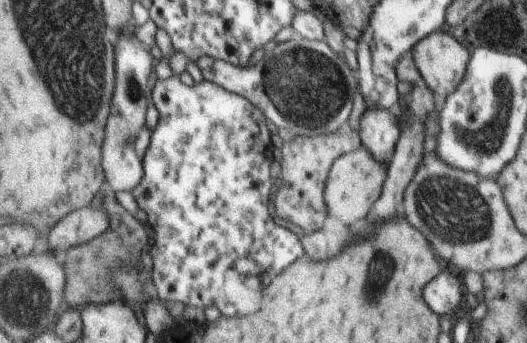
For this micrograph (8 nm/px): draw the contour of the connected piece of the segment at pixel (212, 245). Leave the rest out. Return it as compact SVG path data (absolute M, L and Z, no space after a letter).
M174 75L168 80L158 78L154 83L152 92L153 103L158 107L161 117L157 127L153 130L151 141L145 156L143 165L145 175L143 181L132 191L132 194L139 202L139 208L147 214L149 226L154 230L155 243L149 254L153 260L153 282L161 300L180 301L188 306L195 306L197 309L204 309L206 306L216 306L218 310L227 317L236 316L236 308L226 302L226 306L220 304L220 296L224 300L224 280L228 270L234 268L238 258L252 258L260 260L258 264L262 264L262 268L266 268L266 272L270 276L278 276L284 268L288 268L290 264L294 264L298 258L305 253L305 248L300 242L300 238L288 230L278 226L274 222L274 216L270 212L270 196L272 196L272 188L274 188L274 180L270 174L270 166L272 166L272 140L270 140L270 130L266 125L267 116L263 113L260 106L256 106L252 100L245 96L227 91L223 86L207 81L205 78L199 84L186 86L178 75Z

